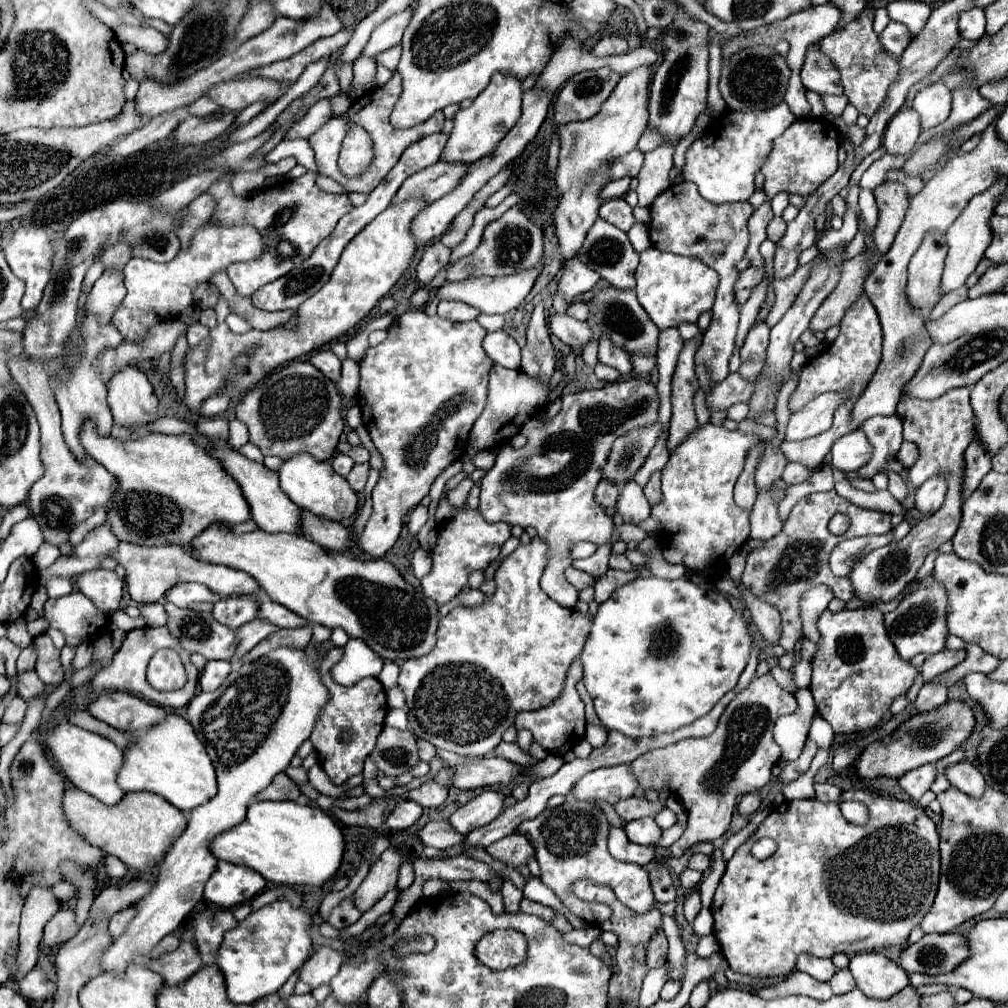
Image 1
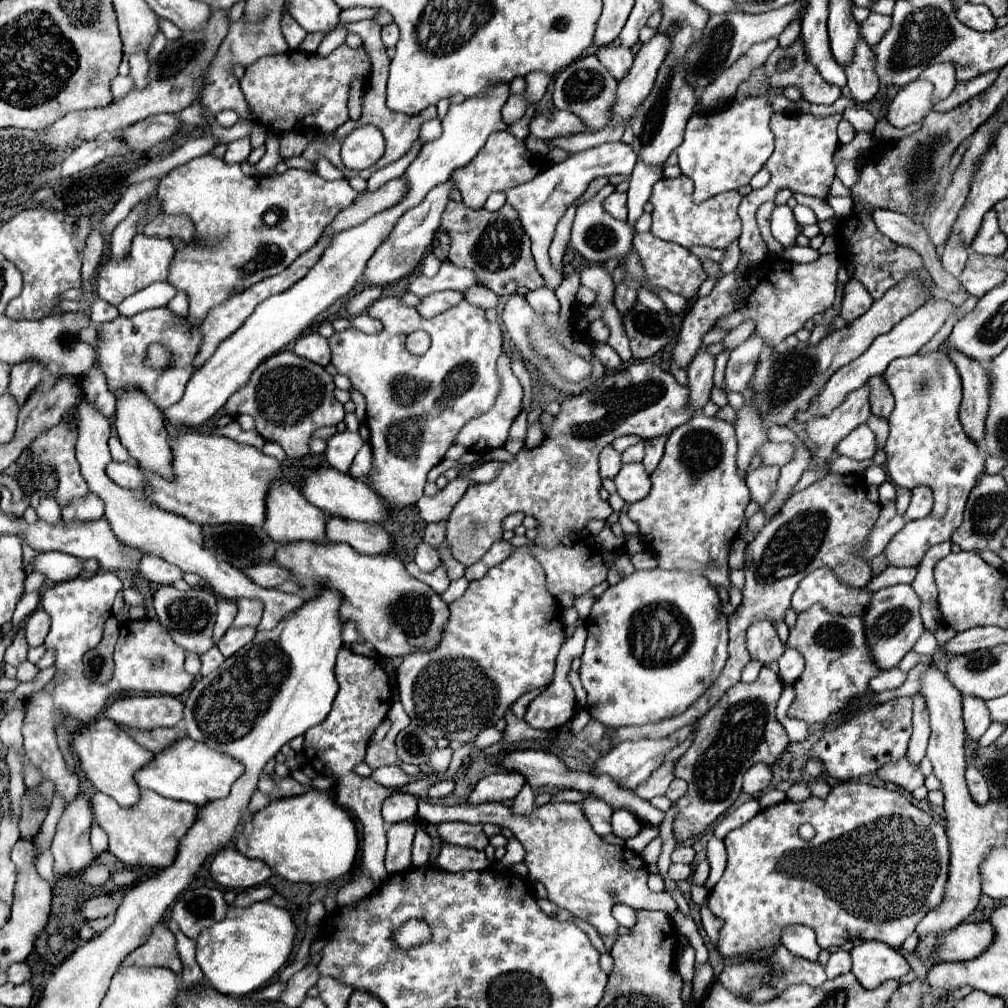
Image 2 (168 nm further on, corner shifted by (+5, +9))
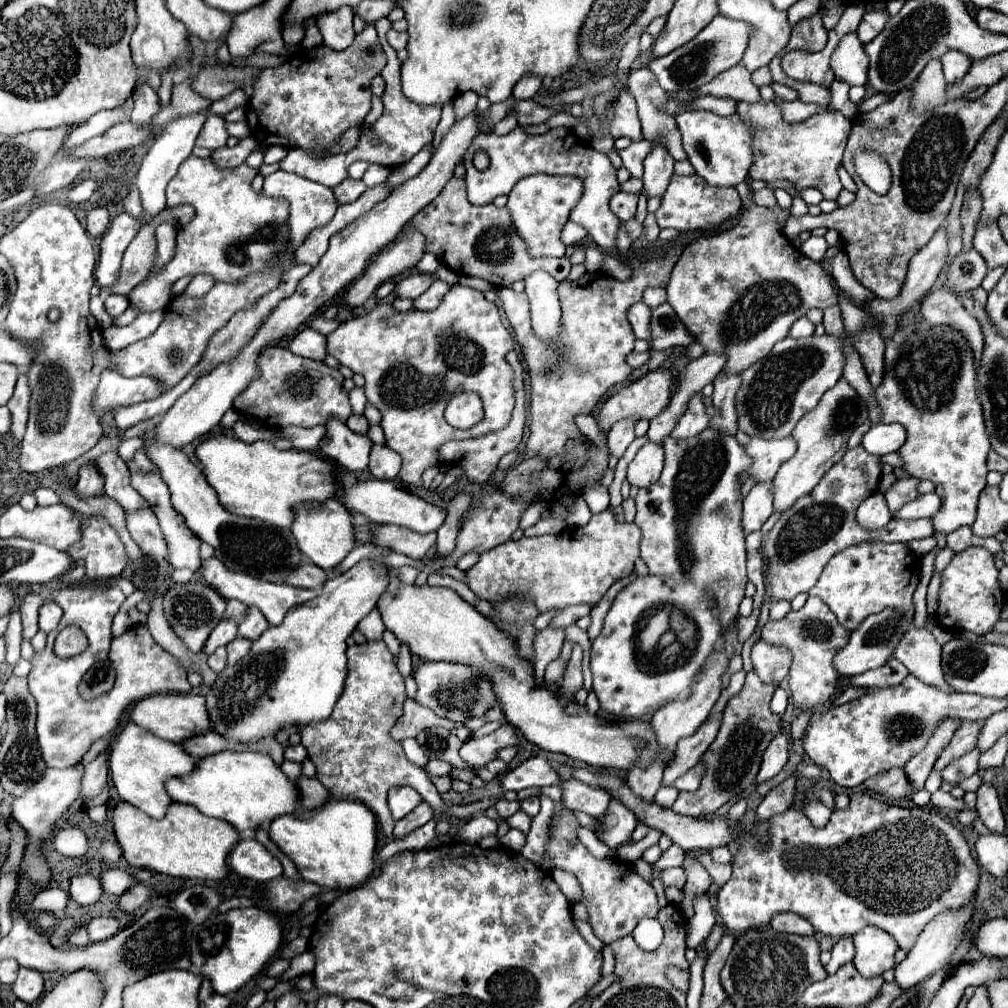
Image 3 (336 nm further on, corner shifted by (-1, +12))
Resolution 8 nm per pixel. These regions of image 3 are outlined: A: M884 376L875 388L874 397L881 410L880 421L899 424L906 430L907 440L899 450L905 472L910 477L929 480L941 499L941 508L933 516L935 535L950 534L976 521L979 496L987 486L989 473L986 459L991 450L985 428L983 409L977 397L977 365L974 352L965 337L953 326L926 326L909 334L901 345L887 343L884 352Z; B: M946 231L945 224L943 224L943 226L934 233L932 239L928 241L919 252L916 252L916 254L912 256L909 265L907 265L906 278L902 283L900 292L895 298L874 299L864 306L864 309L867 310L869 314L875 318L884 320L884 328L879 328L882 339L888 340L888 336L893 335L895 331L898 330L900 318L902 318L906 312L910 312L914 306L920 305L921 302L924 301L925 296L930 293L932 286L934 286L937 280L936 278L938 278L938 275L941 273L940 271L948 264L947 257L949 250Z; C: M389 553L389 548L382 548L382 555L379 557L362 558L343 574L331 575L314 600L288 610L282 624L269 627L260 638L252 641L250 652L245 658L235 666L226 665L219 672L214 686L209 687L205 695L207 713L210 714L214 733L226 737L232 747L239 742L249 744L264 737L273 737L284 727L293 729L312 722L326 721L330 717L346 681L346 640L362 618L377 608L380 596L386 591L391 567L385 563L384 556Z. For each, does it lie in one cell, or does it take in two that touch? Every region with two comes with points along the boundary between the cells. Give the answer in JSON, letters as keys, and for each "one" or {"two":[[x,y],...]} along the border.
{"A":"one","B":"one","C":"one"}

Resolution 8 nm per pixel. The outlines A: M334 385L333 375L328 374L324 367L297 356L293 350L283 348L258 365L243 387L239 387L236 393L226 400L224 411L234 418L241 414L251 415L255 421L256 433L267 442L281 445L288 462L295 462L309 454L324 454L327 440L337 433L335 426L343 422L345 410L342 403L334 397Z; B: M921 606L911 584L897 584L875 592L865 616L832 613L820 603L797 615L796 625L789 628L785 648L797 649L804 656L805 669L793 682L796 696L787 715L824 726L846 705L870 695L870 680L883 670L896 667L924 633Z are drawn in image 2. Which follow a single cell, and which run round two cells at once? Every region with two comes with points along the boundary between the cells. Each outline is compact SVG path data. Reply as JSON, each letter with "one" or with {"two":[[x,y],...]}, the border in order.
{"A":{"two":[[334,426],[326,425],[320,427],[311,435],[309,440],[310,453]]},"B":{"two":[[864,616],[864,637],[868,643],[869,654],[872,661],[879,668],[883,669]]}}

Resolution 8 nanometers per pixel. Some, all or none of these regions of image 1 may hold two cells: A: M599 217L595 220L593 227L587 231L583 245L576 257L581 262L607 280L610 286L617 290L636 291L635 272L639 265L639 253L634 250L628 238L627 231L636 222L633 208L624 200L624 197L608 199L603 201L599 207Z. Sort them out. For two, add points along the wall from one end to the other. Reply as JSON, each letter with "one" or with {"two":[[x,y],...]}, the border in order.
{"A":{"two":[[599,217],[613,224],[626,232]]}}

